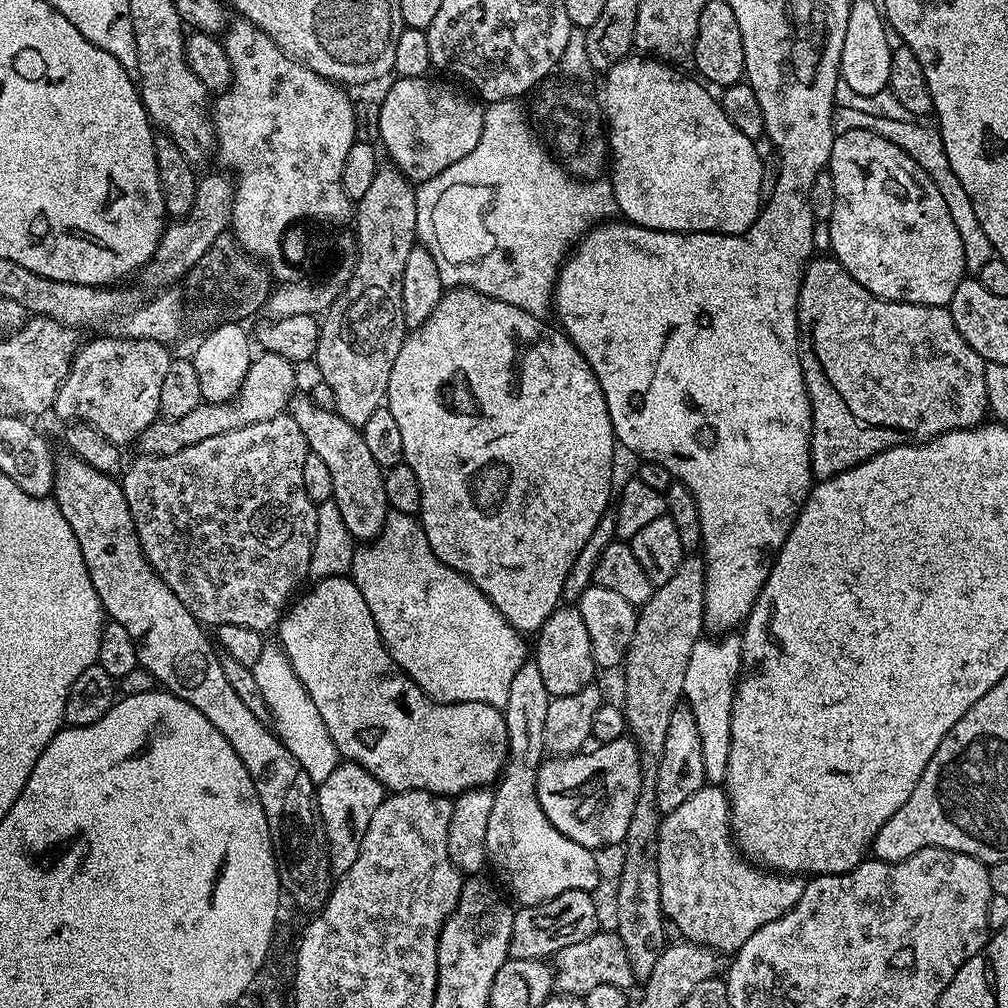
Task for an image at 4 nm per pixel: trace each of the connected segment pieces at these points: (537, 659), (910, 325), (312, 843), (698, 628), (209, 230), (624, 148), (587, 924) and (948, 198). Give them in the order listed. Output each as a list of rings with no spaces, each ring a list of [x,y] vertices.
[[[579,607],[557,608],[550,618],[546,618],[535,640],[534,663],[538,666],[538,674],[542,674],[542,682],[546,682],[549,697],[578,694],[578,690],[593,683],[592,675],[597,675],[598,669],[590,650],[590,634],[586,634],[586,622],[582,622]]]
[[[813,258],[807,261],[804,277],[800,283],[796,317],[800,327],[800,365],[812,407],[810,462],[812,475],[817,481],[834,478],[866,462],[871,456],[885,452],[887,448],[897,448],[903,444],[925,444],[927,440],[933,440],[935,436],[941,436],[944,432],[952,432],[955,428],[975,428],[985,423],[989,415],[984,373],[986,361],[968,345],[962,334],[958,334],[958,326],[954,326],[954,318],[947,307],[931,308],[925,304],[899,304],[896,300],[880,300],[864,289],[836,259]]]
[[[63,455],[56,456],[54,504],[60,513],[60,519],[66,521],[70,530],[74,530],[77,549],[84,559],[84,570],[90,574],[90,582],[94,582],[94,590],[98,592],[105,613],[110,617],[111,623],[122,625],[126,634],[130,634],[136,647],[139,667],[148,671],[161,689],[194,706],[194,710],[201,712],[224,735],[226,742],[234,746],[234,752],[238,754],[238,758],[242,758],[242,766],[246,766],[246,774],[250,774],[254,782],[254,790],[258,790],[258,802],[262,802],[266,826],[270,826],[281,889],[287,895],[289,892],[296,899],[297,906],[308,912],[307,914],[320,912],[333,887],[334,873],[332,863],[328,860],[326,830],[320,812],[316,809],[316,793],[311,778],[298,766],[298,758],[294,758],[294,754],[290,754],[284,743],[266,727],[265,721],[254,718],[254,714],[246,710],[242,698],[238,698],[238,694],[234,694],[234,689],[230,687],[230,682],[226,682],[226,674],[220,665],[221,657],[212,653],[208,636],[204,633],[207,631],[152,571],[138,542],[123,487],[117,481],[115,484],[111,475],[86,467],[77,456]]]
[[[688,554],[681,560],[678,570],[674,570],[674,578],[670,582],[659,585],[653,591],[638,612],[634,638],[628,647],[628,655],[624,658],[624,700],[622,707],[628,723],[628,732],[636,742],[640,751],[640,765],[644,775],[644,789],[640,792],[638,802],[634,804],[634,815],[630,818],[630,830],[626,834],[622,851],[624,861],[620,864],[620,885],[616,888],[616,924],[614,931],[622,938],[622,946],[626,946],[626,954],[630,958],[632,975],[636,978],[647,978],[654,970],[654,964],[664,953],[666,939],[666,917],[662,910],[662,894],[658,882],[658,866],[656,865],[656,838],[660,835],[662,813],[656,804],[656,779],[658,778],[658,762],[662,762],[662,754],[666,746],[666,729],[670,727],[670,714],[684,700],[686,686],[686,666],[690,666],[690,653],[702,639],[704,626],[704,591],[706,590],[706,574],[704,573],[704,557],[700,554]]]
[[[201,175],[190,214],[186,214],[165,227],[156,247],[155,256],[142,269],[142,277],[144,276],[145,282],[152,287],[152,290],[164,290],[175,285],[172,284],[175,280],[183,281],[188,271],[198,262],[198,258],[202,258],[202,254],[210,250],[214,238],[218,238],[218,234],[229,231],[232,222],[232,199],[236,189],[233,181],[227,175],[224,176]]]
[[[632,54],[625,60],[618,61],[609,69],[604,80],[604,96],[602,95],[602,116],[606,121],[606,135],[610,149],[610,183],[612,193],[616,199],[616,206],[625,221],[637,224],[643,228],[653,228],[655,232],[720,232],[724,236],[739,236],[756,221],[760,215],[760,152],[757,145],[746,134],[742,134],[732,125],[730,118],[720,109],[719,99],[711,96],[699,79],[687,80],[680,72],[675,72],[675,67],[661,62],[656,58],[645,58],[640,54]]]
[[[566,890],[566,894],[558,894],[558,898],[548,900],[545,904],[529,904],[515,909],[513,918],[514,930],[510,938],[509,957],[514,960],[538,960],[552,958],[558,950],[566,946],[574,946],[574,942],[582,942],[590,938],[601,927],[600,916],[596,913],[596,904],[593,893],[582,890]]]
[[[837,107],[832,114],[832,126],[837,133],[856,131],[859,128],[866,132],[873,132],[882,138],[889,140],[902,149],[907,156],[914,158],[923,172],[938,186],[938,194],[946,201],[946,210],[950,210],[950,218],[954,218],[954,226],[958,230],[958,238],[962,238],[962,254],[964,255],[964,267],[969,273],[978,274],[986,262],[994,258],[990,238],[986,238],[986,230],[982,230],[982,222],[978,222],[978,214],[974,214],[974,206],[962,190],[962,182],[954,174],[950,166],[950,158],[946,158],[944,143],[939,131],[935,127],[923,128],[923,123],[913,122],[911,119],[891,120],[888,116],[875,116],[872,112],[863,112],[860,108]]]

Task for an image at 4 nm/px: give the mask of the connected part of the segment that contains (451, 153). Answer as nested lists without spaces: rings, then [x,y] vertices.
[[[401,76],[399,78],[393,79],[391,83],[392,82],[393,84],[390,85],[388,88],[388,93],[386,93],[384,96],[384,101],[382,101],[380,104],[380,140],[381,141],[379,140],[379,143],[382,145],[382,148],[383,148],[382,143],[384,143],[384,148],[386,151],[388,151],[389,158],[393,160],[393,161],[392,160],[389,161],[391,161],[391,163],[394,165],[396,171],[399,172],[400,175],[404,177],[404,179],[411,180],[413,185],[419,186],[426,183],[430,178],[434,178],[438,174],[442,174],[442,170],[446,170],[446,166],[454,166],[454,162],[458,162],[458,158],[466,158],[466,154],[470,154],[470,150],[474,150],[474,146],[478,146],[478,138],[482,138],[482,126],[484,125],[484,108],[481,107],[480,104],[479,106],[476,105],[475,102],[472,100],[467,100],[467,98],[464,96],[459,96],[459,94],[456,93],[455,90],[452,88],[443,88],[442,85],[435,84],[435,82],[432,81],[432,78],[429,78],[428,76],[419,76],[418,78],[406,78],[405,76]]]

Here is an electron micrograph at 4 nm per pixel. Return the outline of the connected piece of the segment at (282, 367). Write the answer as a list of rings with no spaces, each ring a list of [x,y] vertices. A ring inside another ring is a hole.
[[[261,351],[260,357],[253,359],[246,370],[246,378],[233,400],[210,404],[201,402],[181,420],[157,419],[145,432],[141,432],[138,441],[139,451],[146,456],[169,456],[186,450],[186,446],[198,446],[205,438],[214,438],[214,434],[226,434],[251,424],[266,422],[275,416],[285,415],[287,406],[296,388],[297,369],[286,358],[273,352]]]

